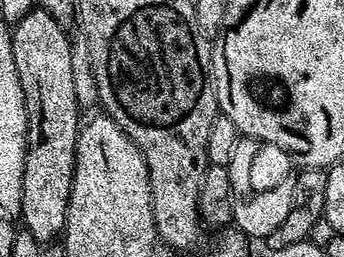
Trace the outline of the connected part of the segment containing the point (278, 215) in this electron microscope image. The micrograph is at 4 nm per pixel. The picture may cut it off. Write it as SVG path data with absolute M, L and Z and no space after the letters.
M241 137L234 148L234 156L228 165L230 188L232 189L232 222L235 229L249 239L266 240L282 220L290 213L290 204L294 204L294 184L296 174L280 174L274 180L260 186L256 184L256 166L260 160L262 144L257 138Z

